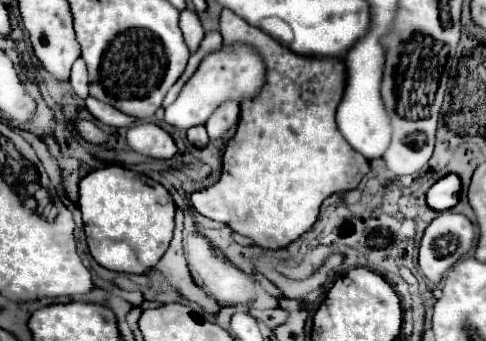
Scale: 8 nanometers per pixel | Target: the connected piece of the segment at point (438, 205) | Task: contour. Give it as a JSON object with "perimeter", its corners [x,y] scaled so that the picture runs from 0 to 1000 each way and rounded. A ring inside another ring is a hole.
{"perimeter":[[[920,510],[907,528],[899,528],[883,563],[879,563],[879,598],[891,616],[924,616],[944,592],[949,563],[949,528],[940,510]]]}

